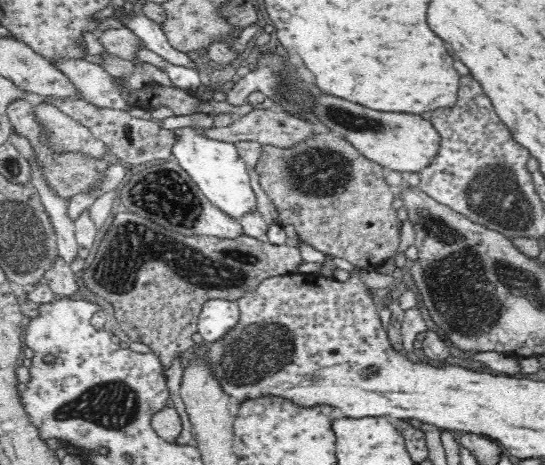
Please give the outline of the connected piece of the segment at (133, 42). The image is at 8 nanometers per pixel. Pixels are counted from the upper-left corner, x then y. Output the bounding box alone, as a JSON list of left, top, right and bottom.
[97,29,142,65]

